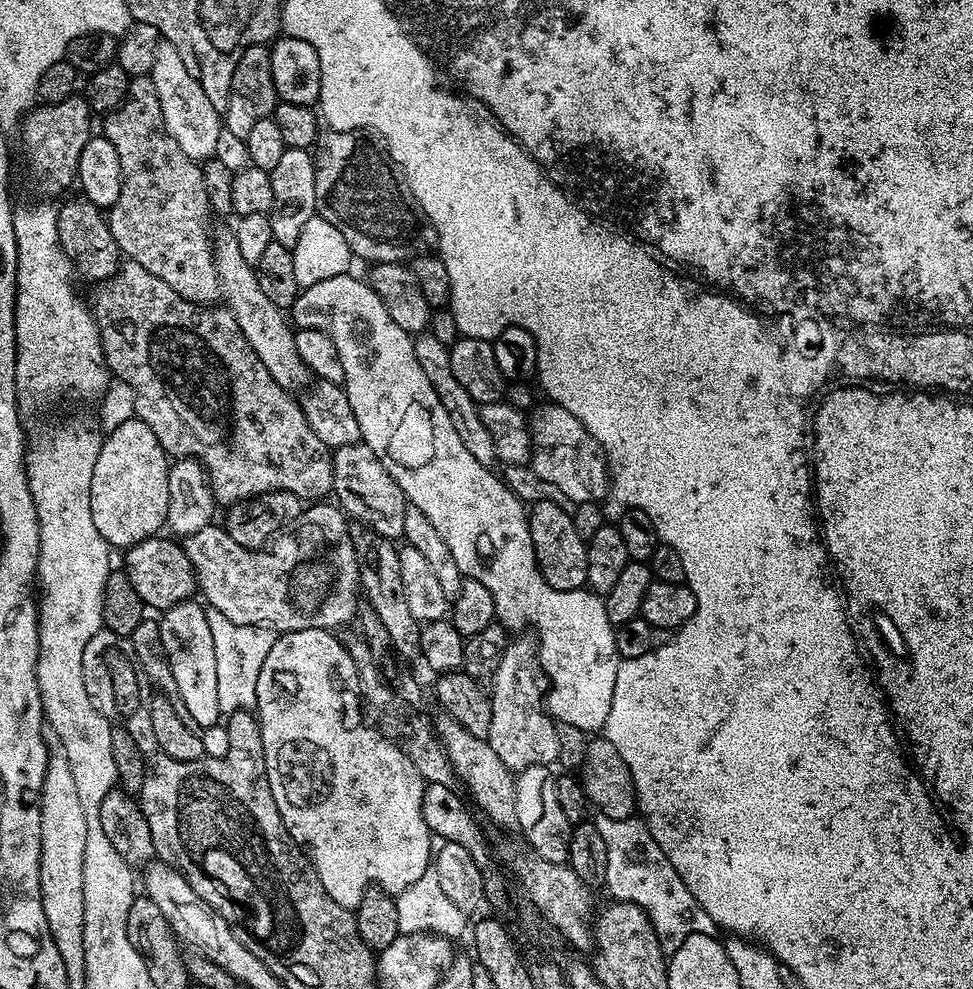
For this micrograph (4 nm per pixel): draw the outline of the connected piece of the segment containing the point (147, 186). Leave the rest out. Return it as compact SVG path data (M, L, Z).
M151 75L131 77L128 85L128 97L114 111L103 117L102 134L114 146L118 162L122 162L122 194L118 202L107 209L106 215L110 234L118 242L121 253L131 263L146 266L154 278L162 278L176 295L186 298L192 304L212 306L221 299L220 279L214 266L213 233L208 233L208 195L206 182L202 182L203 167L197 161L186 158L174 142L170 130L166 130L166 121L162 119L162 106L158 103L158 90L154 90Z

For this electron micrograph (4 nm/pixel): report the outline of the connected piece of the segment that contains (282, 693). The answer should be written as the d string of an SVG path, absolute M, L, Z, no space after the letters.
M311 628L310 630L294 630L277 635L274 646L270 646L270 654L266 654L266 662L262 662L262 670L258 674L258 690L256 691L256 707L254 715L260 722L260 733L262 734L262 750L266 758L266 774L270 782L270 790L274 794L274 802L282 814L282 822L295 844L306 850L312 869L318 874L326 894L338 906L354 910L362 902L362 896L367 888L373 887L377 882L379 887L386 892L398 894L422 874L434 860L434 837L426 826L426 818L422 814L422 802L424 801L425 780L414 770L414 762L401 750L399 743L393 742L379 734L371 727L362 725L362 701L360 698L360 683L354 662L350 654L344 649L343 639L333 634L327 628Z

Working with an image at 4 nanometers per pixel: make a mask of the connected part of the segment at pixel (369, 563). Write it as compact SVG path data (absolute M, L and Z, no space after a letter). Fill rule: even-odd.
M353 523L351 530L356 557L360 559L360 587L363 599L372 607L374 614L378 614L382 626L386 626L386 631L390 634L392 651L397 657L405 661L414 658L416 660L420 656L421 621L416 620L414 614L410 614L408 603L402 594L402 573L398 567L397 545L382 538L382 534L378 534L370 526L364 525L363 528L360 524L363 523Z

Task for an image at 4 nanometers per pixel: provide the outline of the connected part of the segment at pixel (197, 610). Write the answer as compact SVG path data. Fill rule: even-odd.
M195 599L184 600L167 609L159 617L162 646L178 682L178 694L184 703L187 719L197 729L203 730L221 723L218 706L218 673L214 659L214 638L210 635L210 622L206 622L206 608Z

